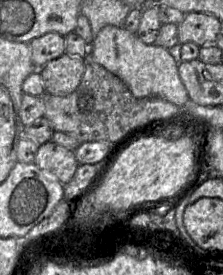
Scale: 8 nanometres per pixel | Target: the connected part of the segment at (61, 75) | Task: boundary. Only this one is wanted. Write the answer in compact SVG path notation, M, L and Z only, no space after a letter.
M64 53L37 70L40 71L46 93L65 97L79 86L85 72L85 65L83 58Z

